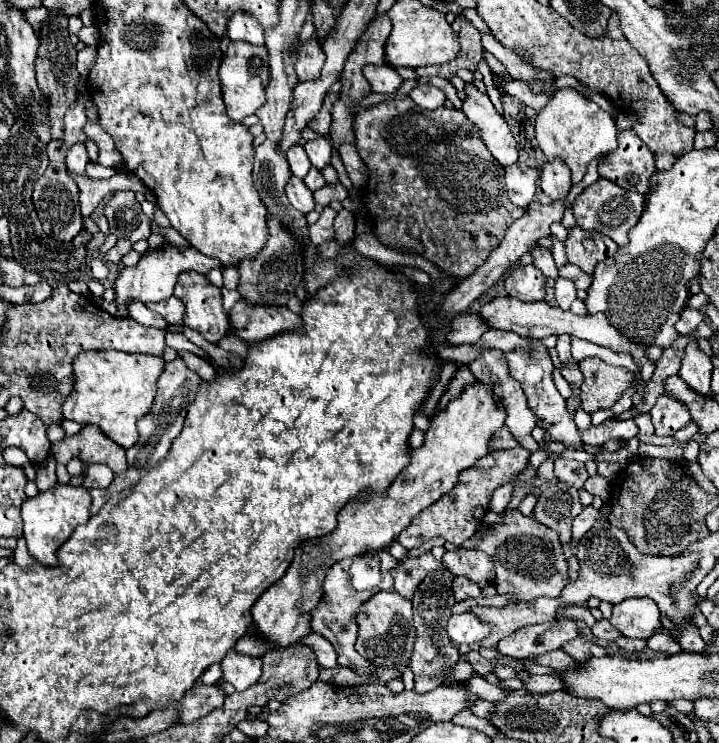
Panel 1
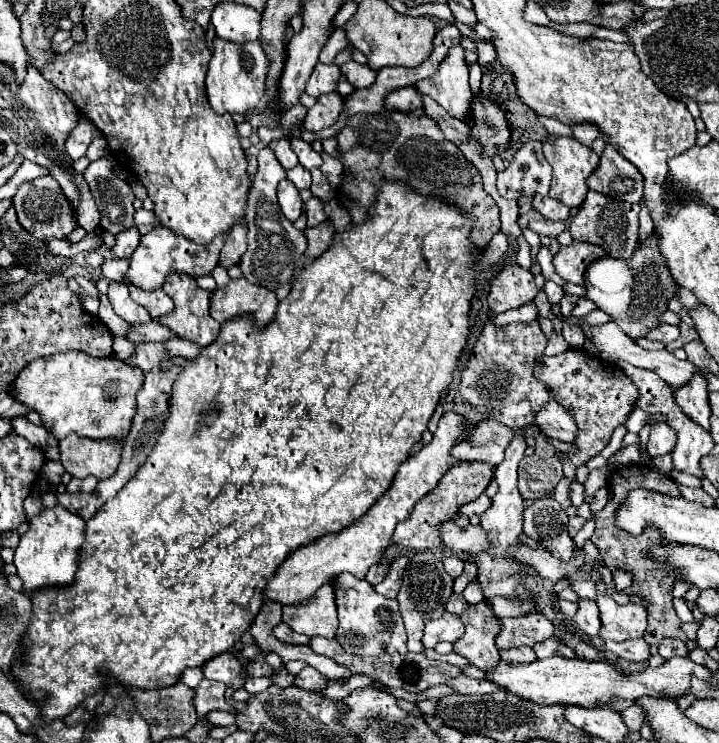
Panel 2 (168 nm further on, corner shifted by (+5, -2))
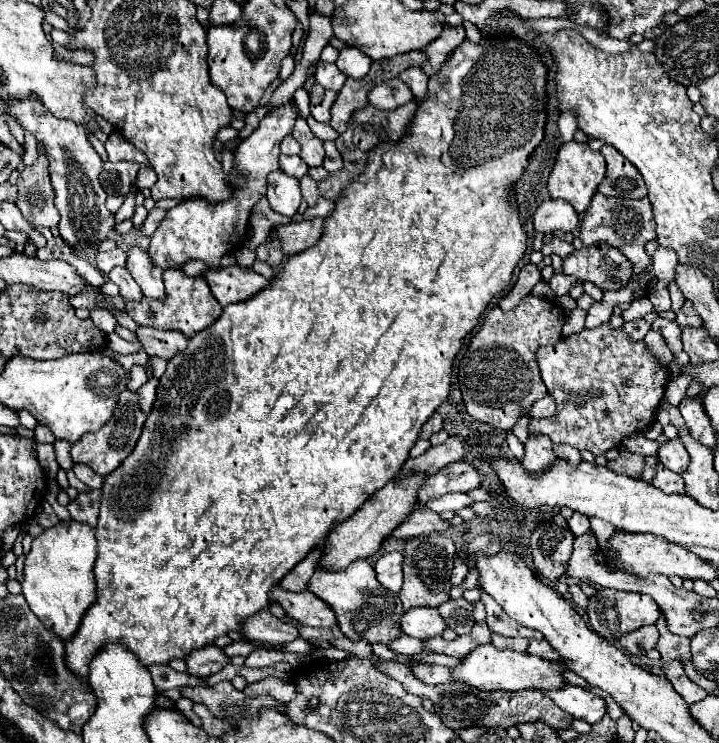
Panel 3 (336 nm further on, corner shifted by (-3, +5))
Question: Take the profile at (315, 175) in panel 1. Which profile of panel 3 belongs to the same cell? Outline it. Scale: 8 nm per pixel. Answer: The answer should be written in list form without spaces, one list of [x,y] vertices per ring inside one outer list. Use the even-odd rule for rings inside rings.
[[[279,156],[279,168],[281,172],[285,172],[287,176],[293,176],[293,178],[301,178],[303,174],[307,174],[307,168],[305,168],[305,162],[299,158],[299,156]]]

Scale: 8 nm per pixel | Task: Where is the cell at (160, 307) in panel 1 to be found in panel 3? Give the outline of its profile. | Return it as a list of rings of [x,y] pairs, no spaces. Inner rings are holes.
[[[133,246],[127,252],[127,270],[131,272],[133,280],[139,284],[143,296],[147,298],[161,298],[165,300],[165,292],[163,292],[163,270],[159,266],[155,266],[147,254],[147,250]]]

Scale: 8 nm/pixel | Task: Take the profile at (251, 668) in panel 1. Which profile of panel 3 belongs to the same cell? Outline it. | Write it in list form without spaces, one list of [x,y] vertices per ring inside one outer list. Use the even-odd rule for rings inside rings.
[[[205,646],[205,648],[193,650],[185,658],[185,664],[187,664],[187,672],[191,676],[203,676],[205,678],[205,676],[219,672],[223,666],[227,666],[229,656],[225,656],[223,650],[217,646]]]

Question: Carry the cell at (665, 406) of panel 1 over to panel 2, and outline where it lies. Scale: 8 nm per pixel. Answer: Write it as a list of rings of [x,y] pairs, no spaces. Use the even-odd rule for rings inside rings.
[[[663,421],[653,423],[651,435],[649,435],[649,441],[647,441],[649,455],[651,457],[659,457],[659,455],[665,455],[665,453],[673,451],[675,439],[677,439],[677,431],[673,431],[673,427],[669,427]]]

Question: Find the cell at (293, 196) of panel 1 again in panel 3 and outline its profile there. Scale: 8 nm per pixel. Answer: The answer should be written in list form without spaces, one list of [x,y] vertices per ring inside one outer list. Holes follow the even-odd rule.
[[[281,170],[271,172],[267,176],[267,200],[271,210],[283,216],[297,214],[297,208],[301,204],[301,192],[297,188],[297,178],[285,176]]]

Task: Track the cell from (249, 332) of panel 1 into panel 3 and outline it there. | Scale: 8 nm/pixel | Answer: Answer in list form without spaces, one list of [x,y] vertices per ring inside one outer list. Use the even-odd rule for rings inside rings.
[[[241,266],[209,268],[203,274],[203,278],[207,280],[213,296],[221,306],[251,298],[253,294],[257,294],[269,284],[269,280],[265,280],[261,274]]]

